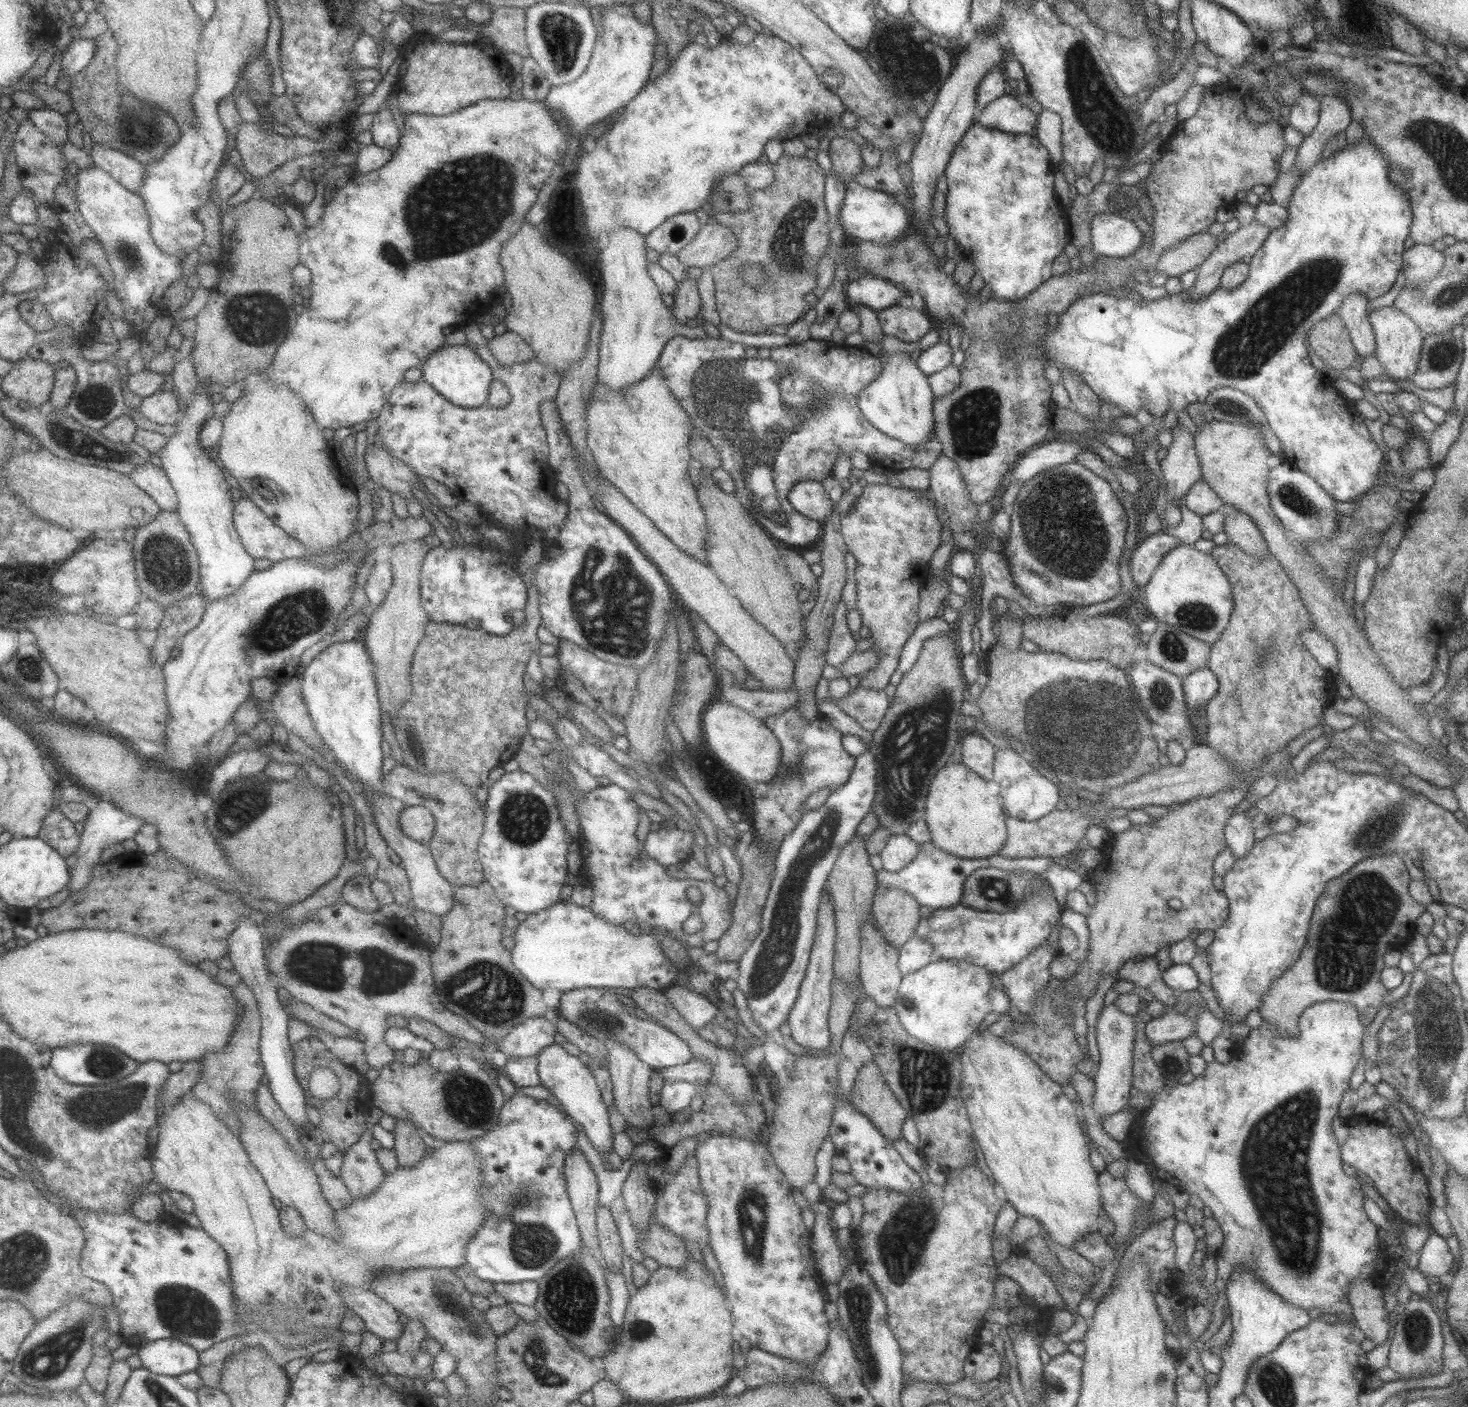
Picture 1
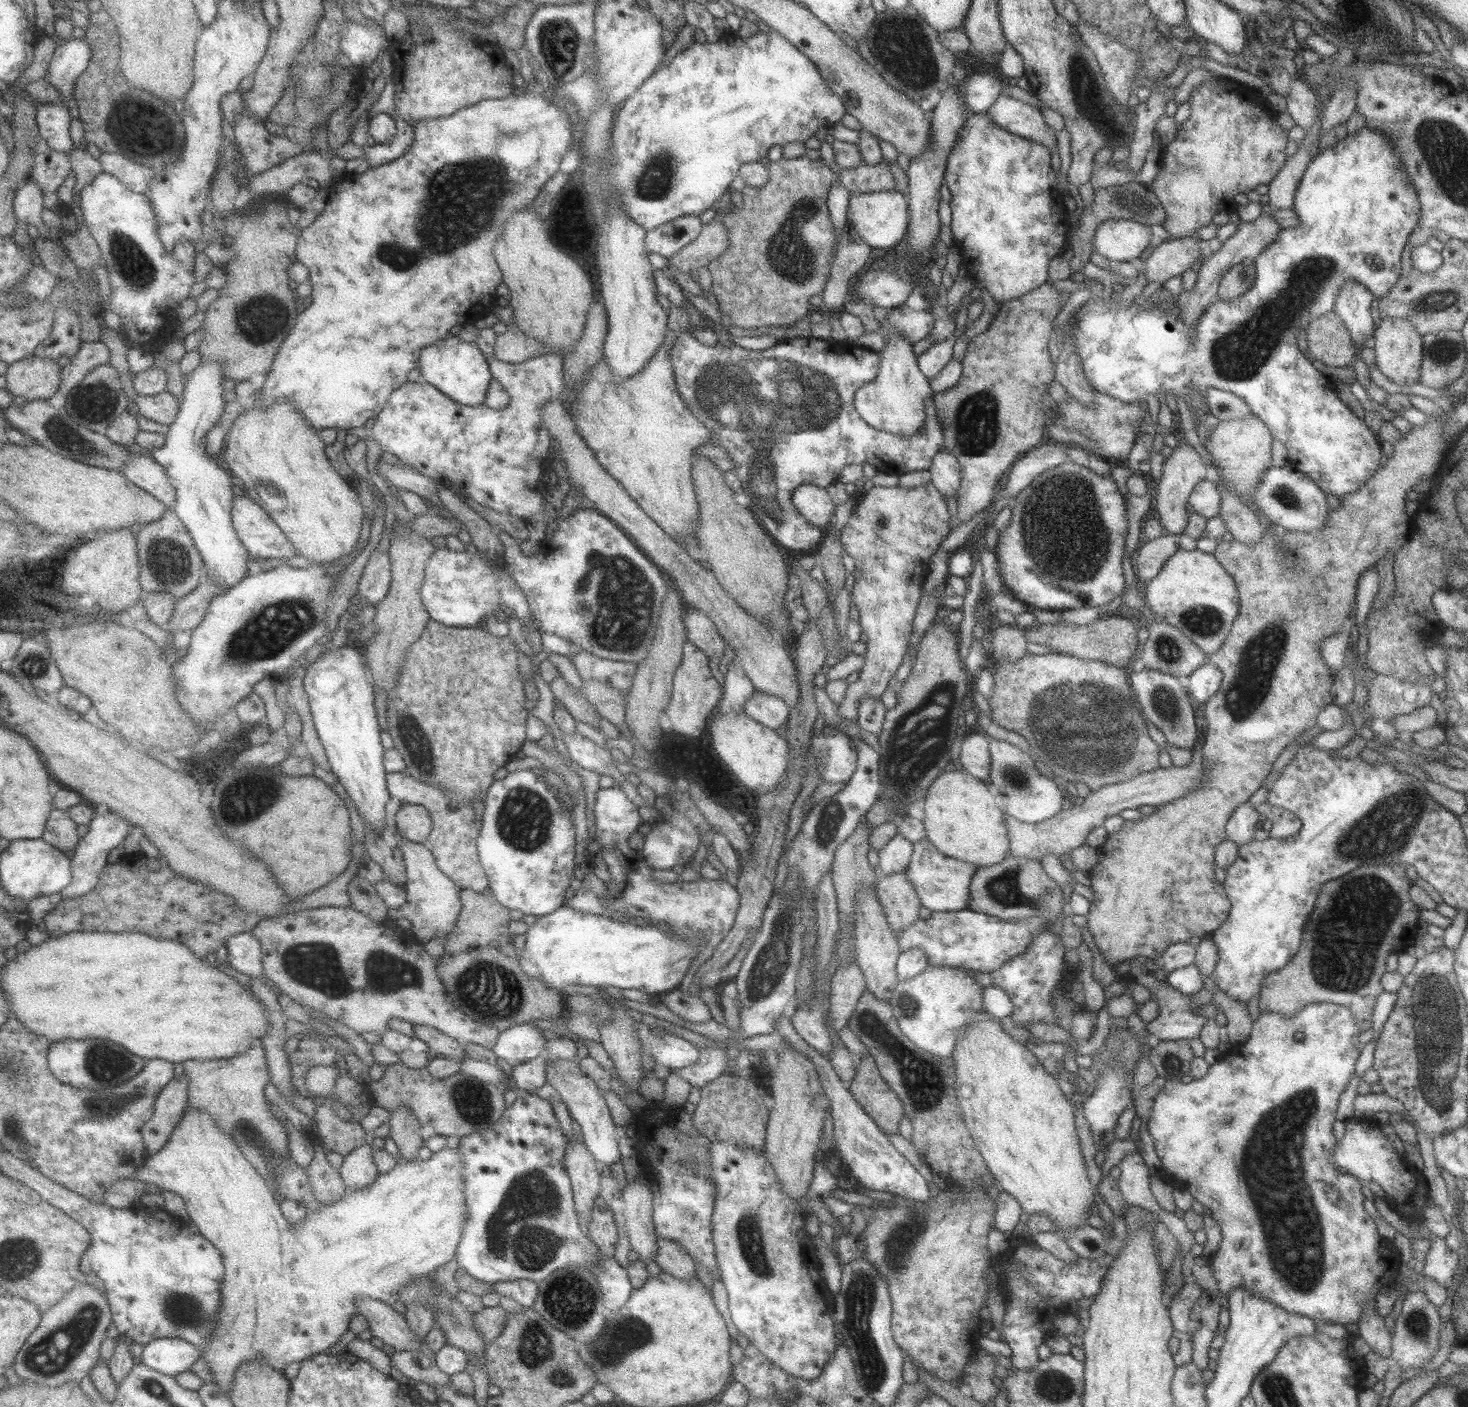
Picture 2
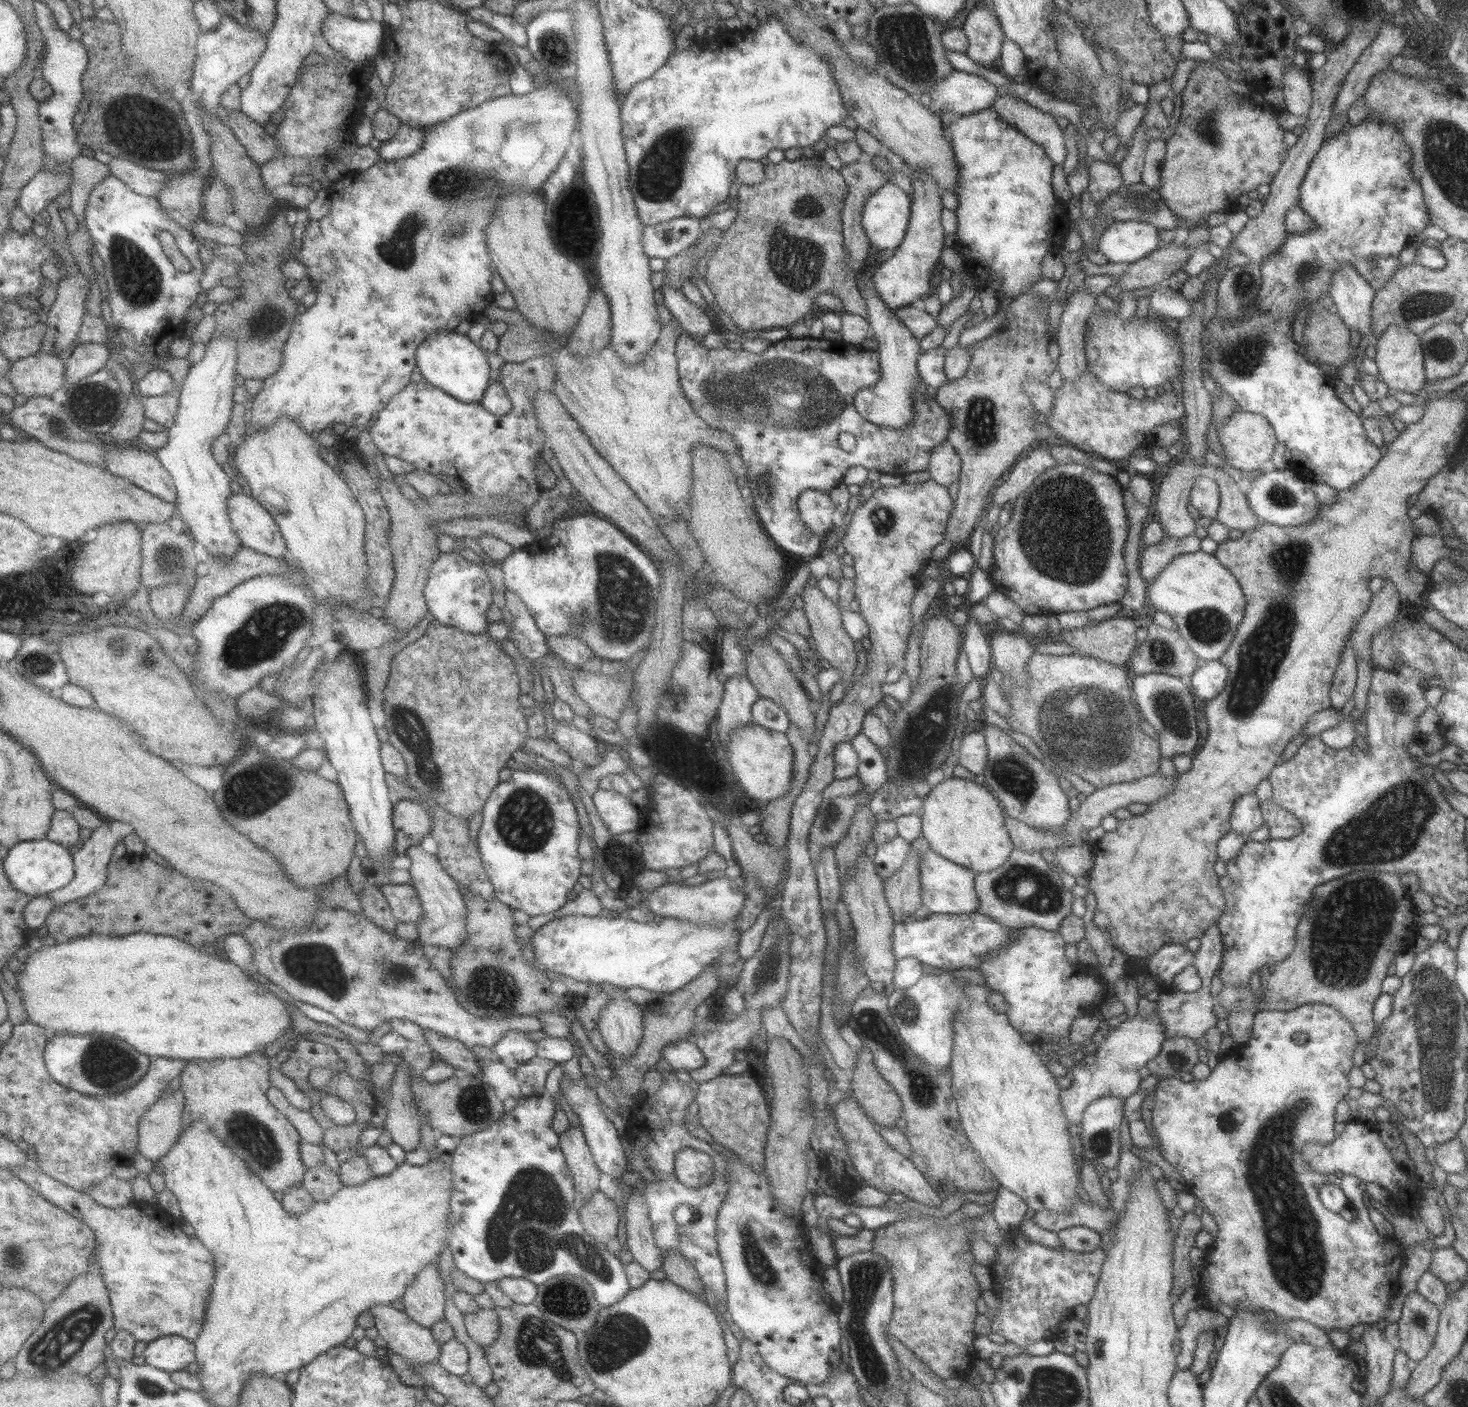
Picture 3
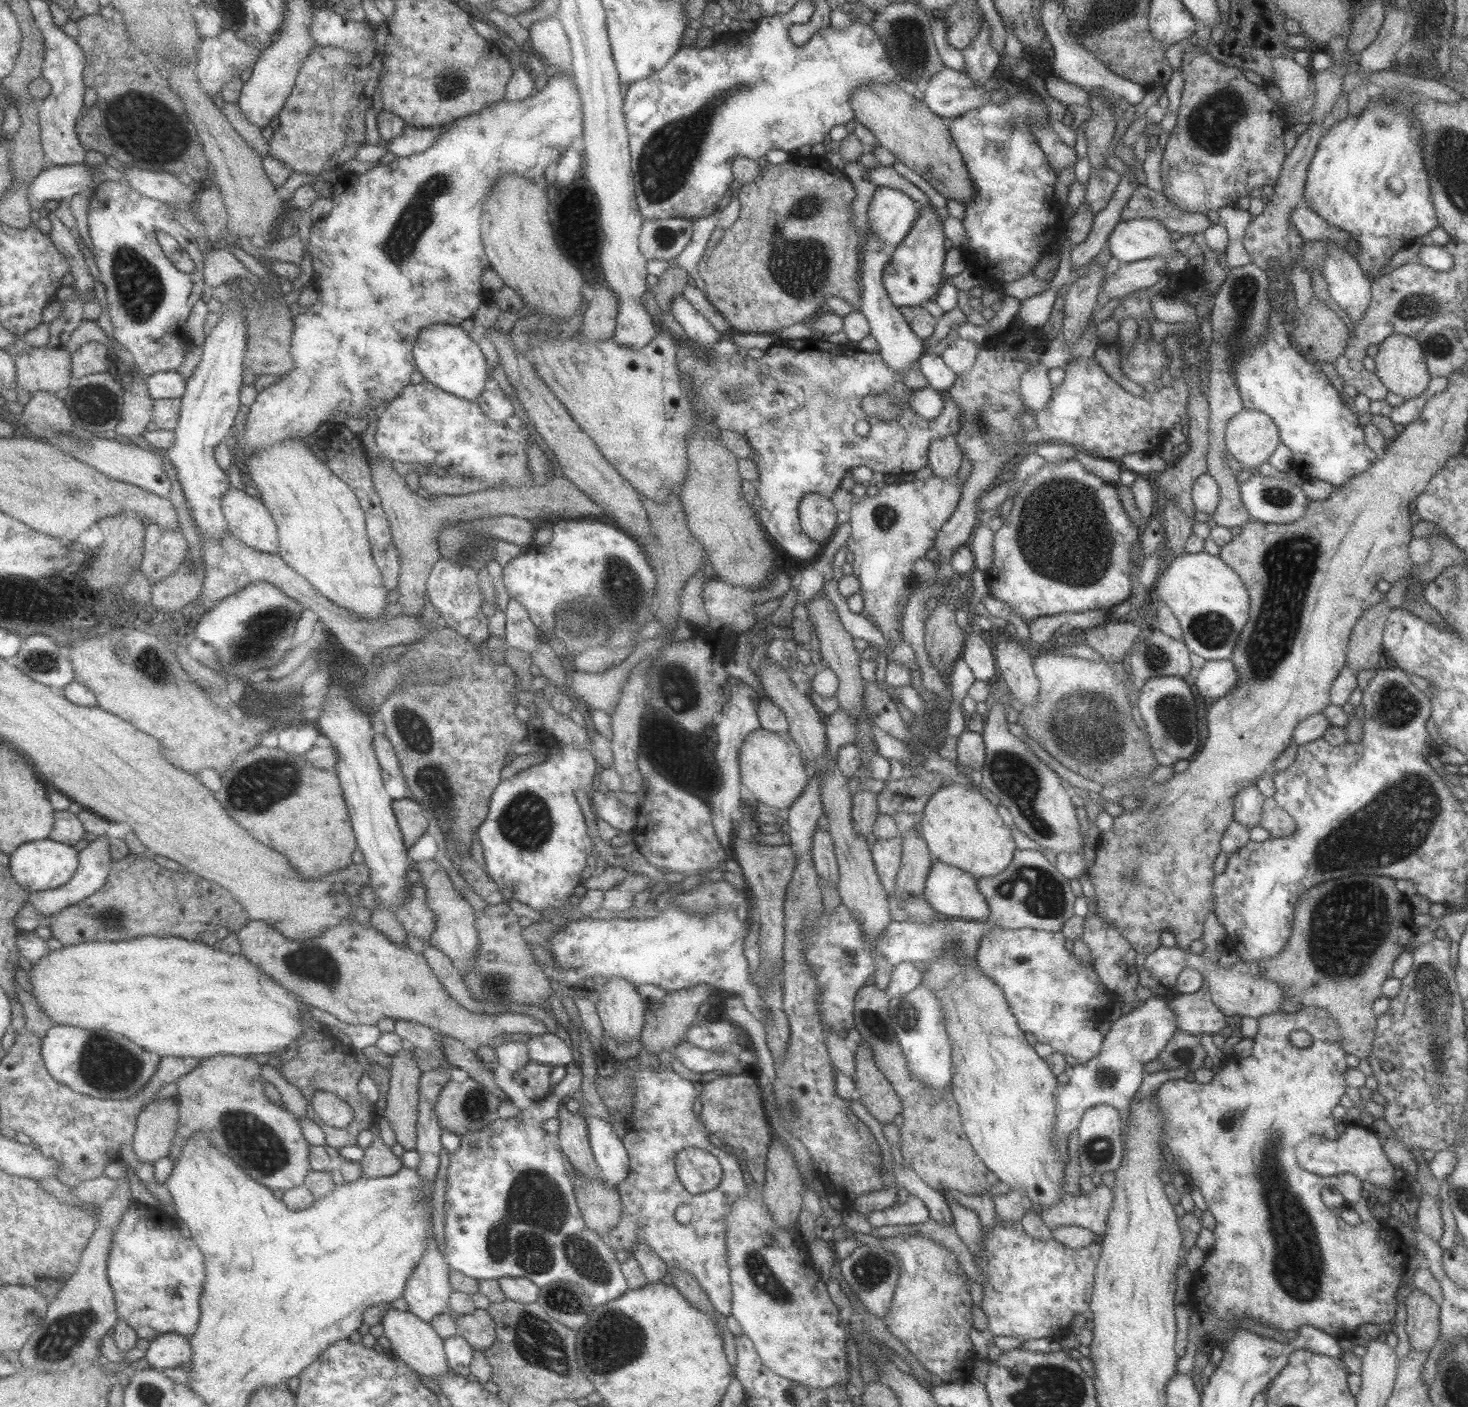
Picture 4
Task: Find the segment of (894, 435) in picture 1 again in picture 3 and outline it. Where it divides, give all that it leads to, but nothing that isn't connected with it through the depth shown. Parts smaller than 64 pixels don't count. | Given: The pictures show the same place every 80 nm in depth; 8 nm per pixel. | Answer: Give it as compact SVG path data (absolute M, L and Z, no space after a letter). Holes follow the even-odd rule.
M871 273L863 275L866 277L866 283L863 283L863 291L865 297L865 306L867 306L868 320L870 330L877 342L876 351L878 354L880 377L878 381L871 386L862 388L861 391L857 391L854 394L852 403L855 410L861 415L863 420L871 422L875 427L883 427L887 429L907 429L912 421L915 421L915 404L912 402L912 394L919 392L926 394L930 389L923 382L923 379L919 376L916 367L916 360L919 354L919 340L917 340L910 332L897 320L897 317L892 313L891 308L885 307L883 301L879 299L879 295L873 291L871 287L871 281L869 281Z

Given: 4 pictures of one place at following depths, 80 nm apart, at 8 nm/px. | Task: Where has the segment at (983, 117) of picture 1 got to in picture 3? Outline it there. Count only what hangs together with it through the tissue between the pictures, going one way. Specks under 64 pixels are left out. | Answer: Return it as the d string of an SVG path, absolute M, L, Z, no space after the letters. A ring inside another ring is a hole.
M1012 95L997 96L991 108L1015 130L1023 133L1029 140L1043 149L1046 158L1054 164L1063 164L1066 149L1062 129L1049 113L1042 112L1026 101Z

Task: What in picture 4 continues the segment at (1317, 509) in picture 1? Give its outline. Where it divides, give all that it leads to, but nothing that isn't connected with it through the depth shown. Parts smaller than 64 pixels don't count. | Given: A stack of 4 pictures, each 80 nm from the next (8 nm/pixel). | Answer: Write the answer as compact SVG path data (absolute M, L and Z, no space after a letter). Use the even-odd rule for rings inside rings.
M1254 472L1249 479L1239 485L1241 500L1251 519L1267 524L1285 524L1297 520L1307 510L1309 498L1301 487L1281 478Z

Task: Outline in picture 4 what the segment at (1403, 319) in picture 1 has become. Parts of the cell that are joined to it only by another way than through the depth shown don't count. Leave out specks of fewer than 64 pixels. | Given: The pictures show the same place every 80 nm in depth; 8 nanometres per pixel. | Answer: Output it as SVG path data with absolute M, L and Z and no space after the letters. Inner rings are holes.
M1391 333L1378 344L1378 351L1373 357L1374 373L1381 384L1393 394L1401 396L1405 401L1417 396L1428 385L1430 374L1424 361L1424 356L1415 337Z

